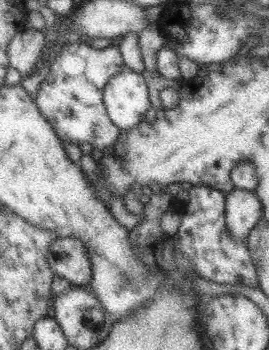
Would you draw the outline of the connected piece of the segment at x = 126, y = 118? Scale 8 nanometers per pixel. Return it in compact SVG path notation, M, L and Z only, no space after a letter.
M126 69L109 79L102 98L108 117L119 129L133 129L151 109L146 74Z

